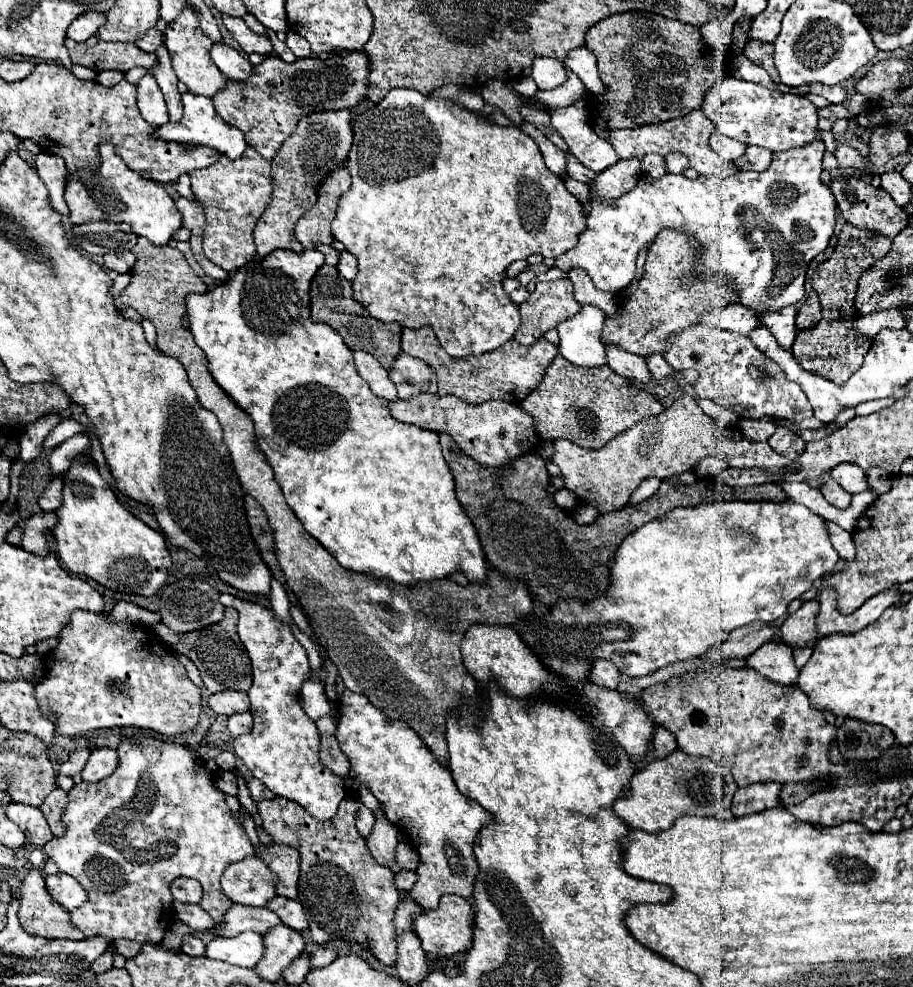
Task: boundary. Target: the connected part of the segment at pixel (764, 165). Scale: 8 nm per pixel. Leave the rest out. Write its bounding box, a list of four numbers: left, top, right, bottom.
[735,146,771,172]

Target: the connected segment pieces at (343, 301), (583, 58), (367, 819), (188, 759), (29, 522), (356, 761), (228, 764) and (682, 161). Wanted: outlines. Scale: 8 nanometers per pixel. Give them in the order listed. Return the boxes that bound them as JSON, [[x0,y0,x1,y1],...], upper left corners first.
[[311,266,403,370],[563,46,605,94],[357,804,375,838],[47,738,255,944],[21,512,57,554],[337,690,493,910],[215,750,235,770],[665,154,689,174]]

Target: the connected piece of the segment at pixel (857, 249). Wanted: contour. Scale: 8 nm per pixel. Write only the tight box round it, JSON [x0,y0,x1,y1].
[793,224,891,384]

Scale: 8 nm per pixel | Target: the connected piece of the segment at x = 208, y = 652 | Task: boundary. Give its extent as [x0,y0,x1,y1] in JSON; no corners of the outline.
[153,608,251,692]

